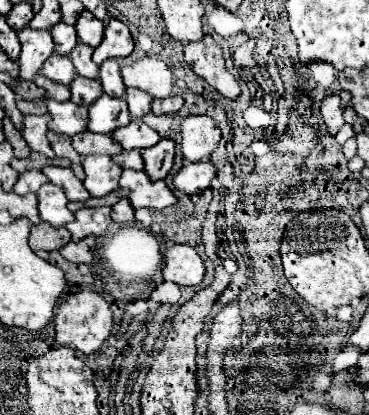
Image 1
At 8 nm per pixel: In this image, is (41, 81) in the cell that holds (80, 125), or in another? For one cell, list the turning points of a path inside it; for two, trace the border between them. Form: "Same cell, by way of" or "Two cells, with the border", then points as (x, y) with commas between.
Two cells, with the border (46, 97), (52, 98), (53, 100), (59, 102), (71, 100)

